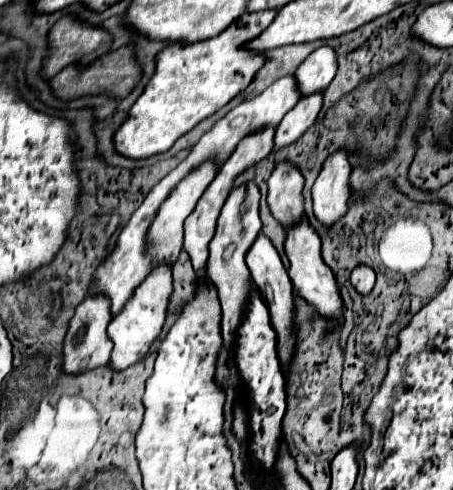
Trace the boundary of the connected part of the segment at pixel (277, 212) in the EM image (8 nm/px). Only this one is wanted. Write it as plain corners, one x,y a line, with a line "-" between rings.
277,165
269,179
267,205
271,215
283,225
293,227
305,217
305,199
303,199
303,177
295,165

